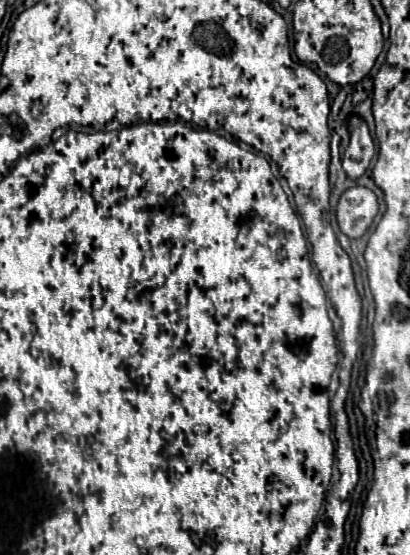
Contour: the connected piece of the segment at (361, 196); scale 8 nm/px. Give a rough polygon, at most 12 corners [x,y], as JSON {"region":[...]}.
{"region":[[366,187],[344,191],[336,207],[340,231],[366,233],[378,213]]}

